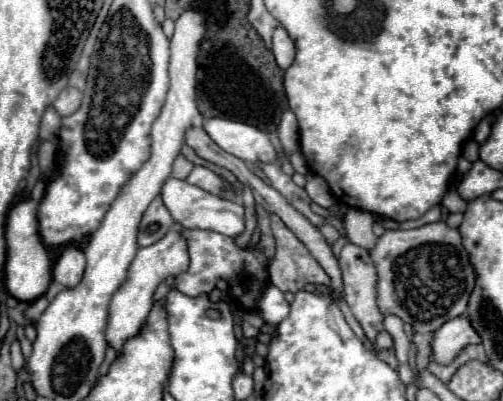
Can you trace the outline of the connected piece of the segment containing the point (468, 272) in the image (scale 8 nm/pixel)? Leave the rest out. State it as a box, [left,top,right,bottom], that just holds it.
[371,222,475,332]

